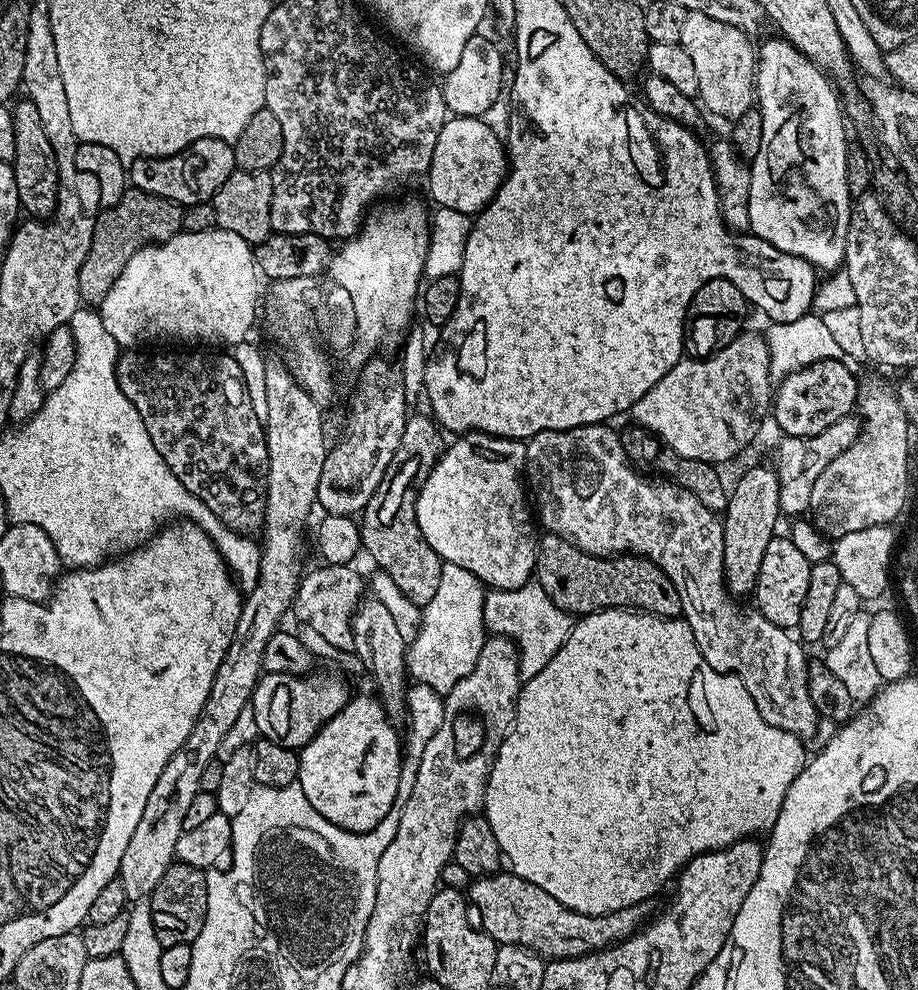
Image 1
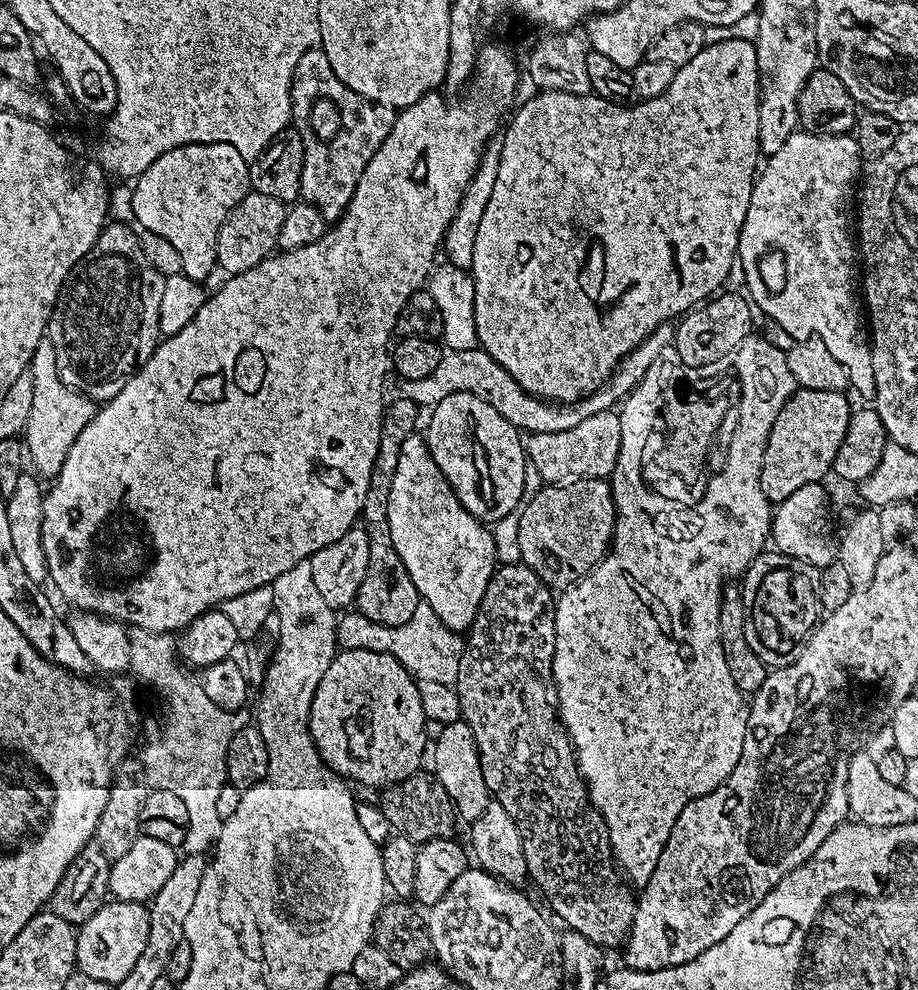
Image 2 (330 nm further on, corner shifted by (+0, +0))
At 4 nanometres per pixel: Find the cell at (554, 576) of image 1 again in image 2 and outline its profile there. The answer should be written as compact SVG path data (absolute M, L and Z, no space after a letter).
M585 478L571 482L552 482L547 486L544 486L548 488L540 488L533 494L533 496L531 493L531 495L525 499L518 513L518 546L520 547L520 559L523 567L526 569L527 575L531 576L541 588L547 590L549 593L557 594L556 592L560 592L559 594L571 594L575 592L584 581L592 579L597 572L601 571L601 569L605 567L606 561L609 557L617 551L619 535L618 494L613 488L613 485L611 488L608 484L611 483L604 478Z

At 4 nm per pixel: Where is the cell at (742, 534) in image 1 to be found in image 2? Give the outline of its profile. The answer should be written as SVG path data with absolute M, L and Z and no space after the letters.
M807 390L798 393L790 406L782 410L778 422L774 422L774 430L770 430L770 442L766 442L758 470L758 496L762 498L765 508L774 510L786 502L798 486L819 481L819 476L829 471L843 428L845 411L845 405L835 396Z

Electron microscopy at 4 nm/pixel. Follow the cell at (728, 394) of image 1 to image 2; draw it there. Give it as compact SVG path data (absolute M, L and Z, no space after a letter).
M600 408L597 412L589 414L585 420L580 420L577 424L572 424L569 428L556 428L553 432L544 432L536 440L536 456L534 452L534 464L540 467L540 472L545 476L545 481L548 482L571 482L574 480L582 480L585 478L612 478L619 473L620 470L620 459L624 456L624 442L625 442L625 426L624 416L621 413L611 412L608 408Z

